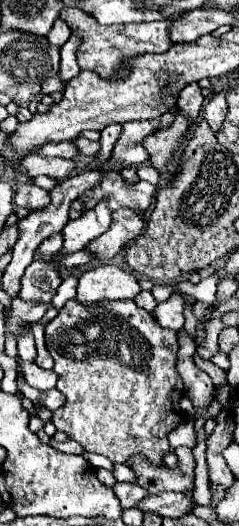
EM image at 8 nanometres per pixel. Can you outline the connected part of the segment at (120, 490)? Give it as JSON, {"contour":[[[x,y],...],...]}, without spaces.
{"contour":[[[115,483],[113,491],[115,491],[115,495],[119,497],[123,509],[137,507],[139,501],[143,501],[143,499],[149,495],[149,493],[143,491],[137,483]]]}

